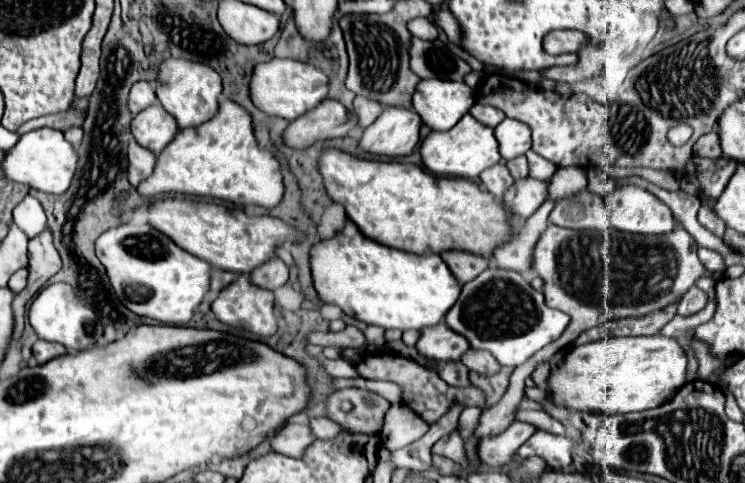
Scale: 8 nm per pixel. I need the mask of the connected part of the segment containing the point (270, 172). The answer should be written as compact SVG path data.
M222 100L212 120L196 128L180 130L174 142L158 154L156 170L138 186L138 192L148 200L164 198L166 194L190 194L272 210L284 198L284 182L276 156L258 146L248 112L232 100Z

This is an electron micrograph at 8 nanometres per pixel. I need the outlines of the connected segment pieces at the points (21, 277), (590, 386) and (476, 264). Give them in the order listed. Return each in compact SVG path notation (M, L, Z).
M22 268L22 270L18 270L18 272L10 278L8 288L10 288L14 294L18 294L20 290L24 290L24 288L26 288L26 282L28 282L28 270L26 270L26 268Z
M662 334L608 338L574 348L548 378L554 402L572 410L626 414L656 408L688 382L688 356L676 338Z
M446 250L446 252L440 252L440 258L444 258L444 262L452 270L452 274L462 284L470 282L484 268L488 268L488 264L482 264L484 256L478 256L478 254L472 254L472 252L464 252L464 250Z

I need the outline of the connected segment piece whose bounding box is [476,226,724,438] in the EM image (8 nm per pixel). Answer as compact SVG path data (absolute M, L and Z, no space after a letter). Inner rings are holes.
M548 226L540 234L536 246L534 246L534 252L532 252L532 272L536 272L544 280L546 304L550 308L558 308L558 310L566 312L572 320L570 320L566 332L556 342L548 344L544 350L540 350L536 356L532 356L524 366L518 366L512 372L510 386L508 386L506 394L502 396L502 400L496 406L486 408L482 412L480 424L476 428L476 438L488 438L488 436L504 432L514 422L514 412L518 410L518 404L520 404L522 392L524 392L524 380L534 372L534 368L538 364L548 362L560 348L572 344L584 330L590 330L590 328L600 326L608 320L614 320L614 318L640 318L648 312L664 310L670 304L678 304L680 298L684 296L684 290L688 290L692 284L696 284L698 278L708 276L712 280L720 280L724 277L723 274L704 270L704 266L698 262L698 256L696 256L696 242L686 230L674 230L672 234L664 234L664 236L642 236L642 234L624 234L618 230L578 232L578 230L566 230L560 226ZM600 242L604 242L608 246L610 258L606 258L604 254L598 252Z

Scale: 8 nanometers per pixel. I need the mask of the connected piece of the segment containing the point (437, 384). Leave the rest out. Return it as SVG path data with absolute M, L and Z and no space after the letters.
M376 352L376 354L366 354L362 362L356 364L356 370L360 376L376 376L378 380L390 380L396 382L402 388L402 402L418 414L426 424L438 422L446 412L450 412L452 404L462 404L462 406L478 406L482 408L486 404L486 392L480 390L478 386L470 384L466 388L456 388L448 386L444 380L438 378L438 374L426 366L420 366L414 360L408 360L404 356L398 356L394 352Z

